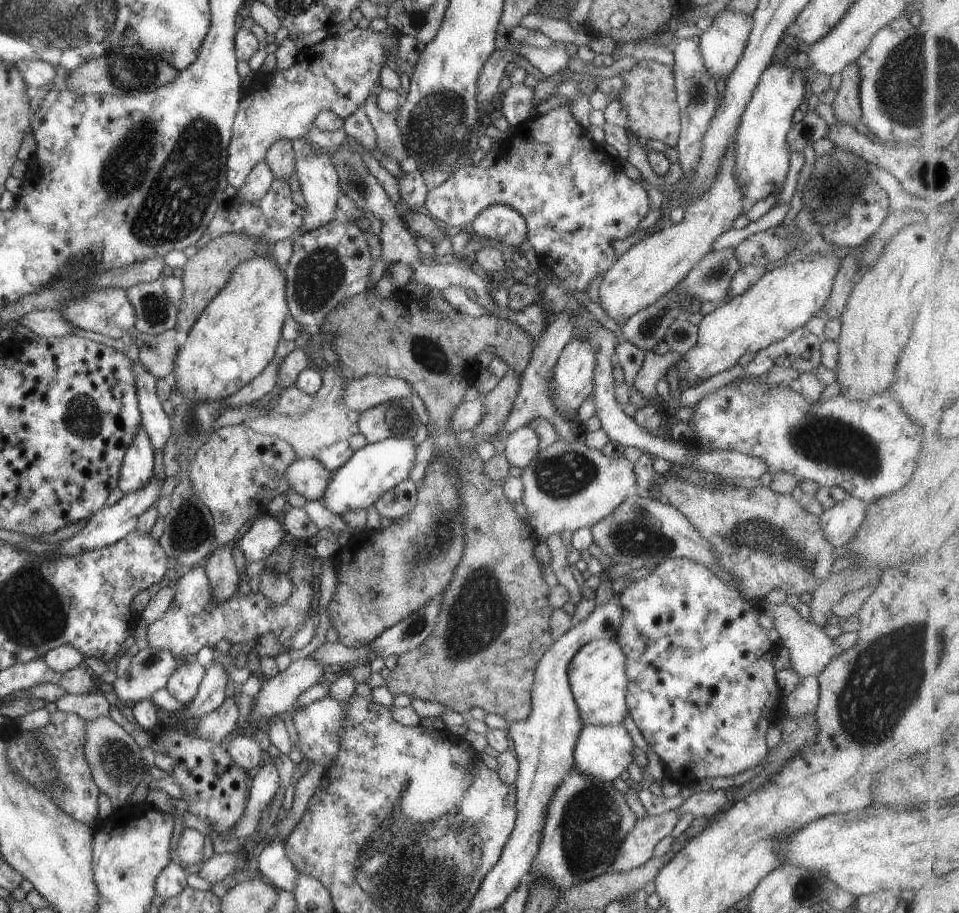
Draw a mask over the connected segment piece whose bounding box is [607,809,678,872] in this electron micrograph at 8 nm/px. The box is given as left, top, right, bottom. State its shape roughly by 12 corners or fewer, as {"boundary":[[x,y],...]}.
{"boundary":[[675,810],[636,818],[607,871],[627,872],[651,858],[670,834]]}

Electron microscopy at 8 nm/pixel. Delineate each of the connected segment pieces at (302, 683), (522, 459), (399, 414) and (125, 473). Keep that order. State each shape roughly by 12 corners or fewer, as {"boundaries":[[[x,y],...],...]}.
{"boundaries":[[[309,656],[258,680],[249,725],[293,706],[328,675]],[[525,425],[505,438],[502,454],[522,469],[540,448],[538,436]],[[408,397],[358,415],[367,443],[413,438],[420,424]],[[141,424],[123,455],[117,484],[123,494],[153,474],[153,448]]]}

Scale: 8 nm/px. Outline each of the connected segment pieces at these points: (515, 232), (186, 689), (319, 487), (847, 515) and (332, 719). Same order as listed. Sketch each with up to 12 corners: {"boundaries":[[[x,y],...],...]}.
{"boundaries":[[[503,205],[481,210],[468,231],[515,249],[523,217]],[[188,659],[171,672],[164,688],[185,705],[197,692],[205,668]],[[315,458],[285,468],[293,492],[321,501],[331,471]],[[846,496],[822,510],[819,526],[835,548],[863,522],[867,504]],[[329,695],[291,716],[286,758],[326,767],[337,754],[346,702]]]}

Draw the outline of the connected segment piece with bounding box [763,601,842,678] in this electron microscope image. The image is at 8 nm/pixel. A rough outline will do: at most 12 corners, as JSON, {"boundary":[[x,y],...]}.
{"boundary":[[785,601],[763,610],[791,670],[817,676],[841,652]]}

